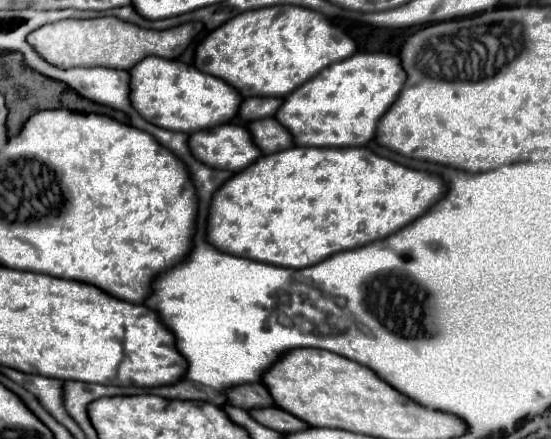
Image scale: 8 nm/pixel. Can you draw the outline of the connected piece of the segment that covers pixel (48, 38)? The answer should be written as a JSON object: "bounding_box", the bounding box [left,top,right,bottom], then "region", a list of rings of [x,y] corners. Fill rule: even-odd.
{"bounding_box":[27,18,197,70],"region":[[[93,18],[93,20],[61,20],[61,22],[41,26],[27,36],[27,42],[31,42],[33,48],[37,48],[37,52],[45,60],[51,60],[51,64],[59,68],[105,66],[105,68],[131,70],[139,60],[147,56],[179,58],[181,52],[195,38],[197,38],[197,30],[191,22],[157,32],[157,30],[135,26],[119,18]]]}

